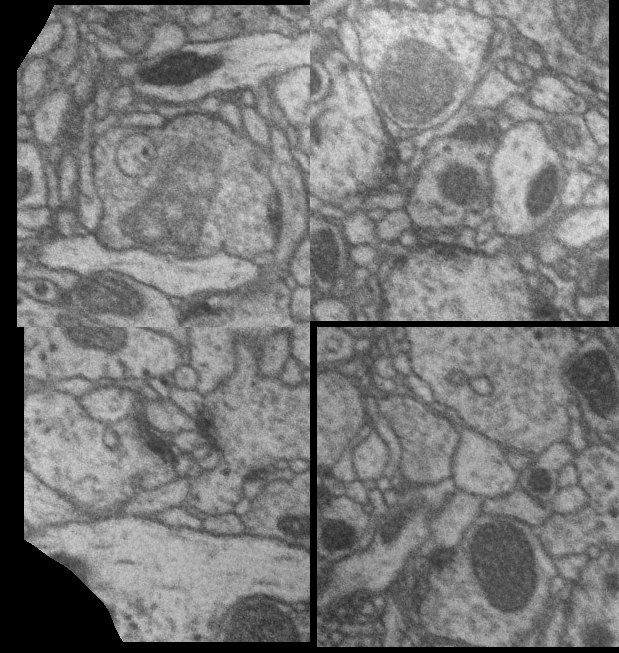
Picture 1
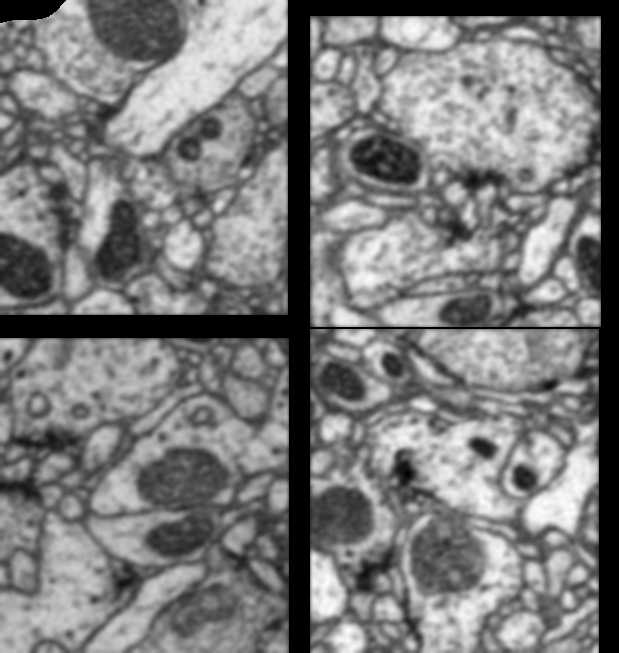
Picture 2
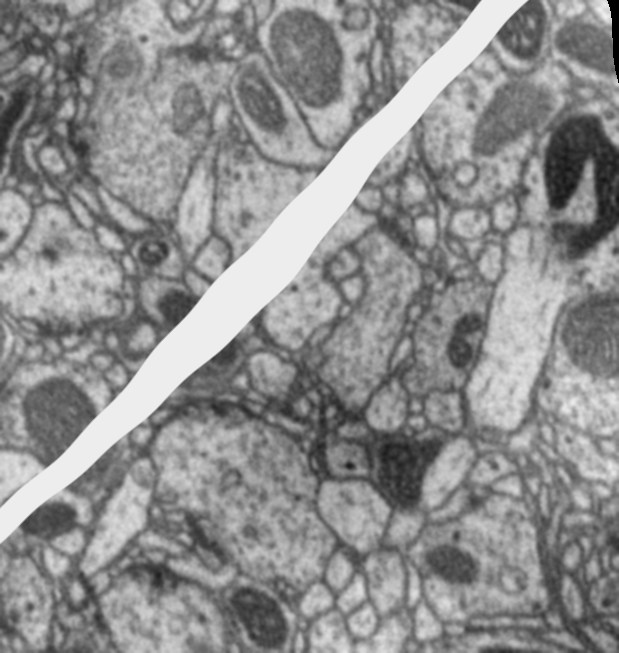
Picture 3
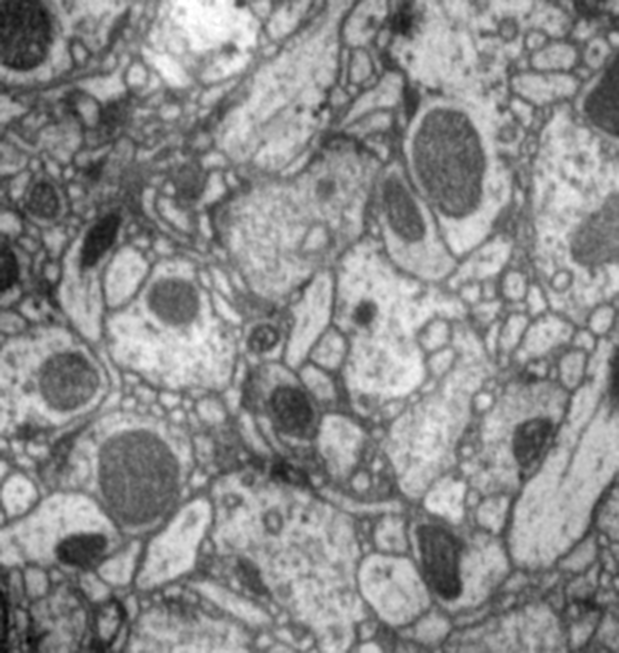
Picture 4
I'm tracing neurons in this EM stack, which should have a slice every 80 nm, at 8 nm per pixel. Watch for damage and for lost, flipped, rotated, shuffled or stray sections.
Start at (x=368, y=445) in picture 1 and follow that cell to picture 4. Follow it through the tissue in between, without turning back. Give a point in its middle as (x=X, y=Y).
(x=444, y=499)

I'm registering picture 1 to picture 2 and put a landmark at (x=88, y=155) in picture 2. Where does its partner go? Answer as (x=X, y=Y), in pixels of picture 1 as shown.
(x=377, y=592)

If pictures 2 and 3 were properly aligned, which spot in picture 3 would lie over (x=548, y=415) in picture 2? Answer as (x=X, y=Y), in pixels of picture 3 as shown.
(x=46, y=181)

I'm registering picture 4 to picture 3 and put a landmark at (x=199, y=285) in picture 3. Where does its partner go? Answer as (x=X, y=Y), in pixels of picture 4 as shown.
(x=308, y=374)

